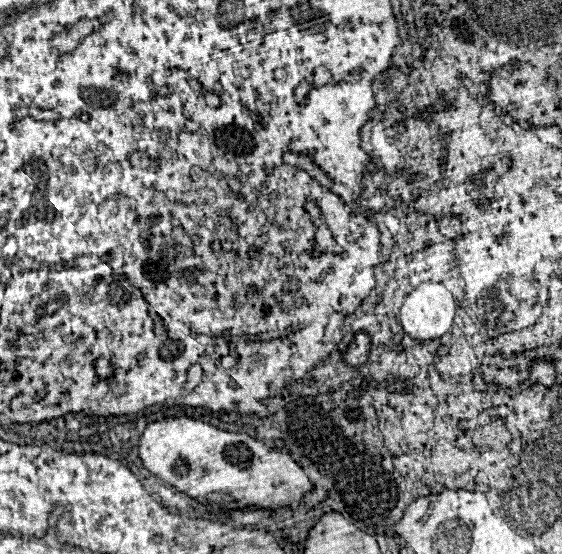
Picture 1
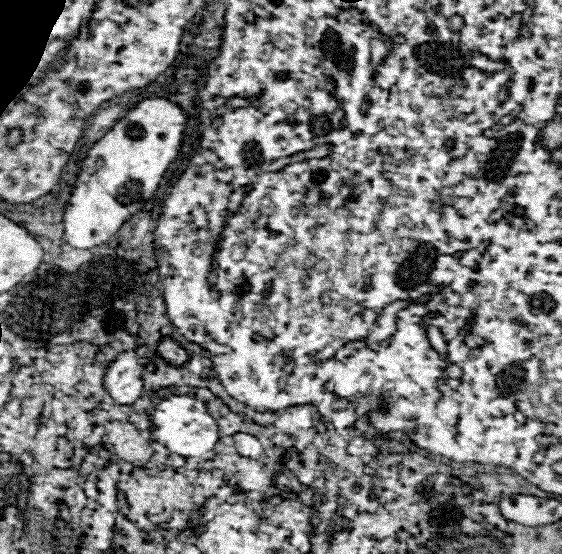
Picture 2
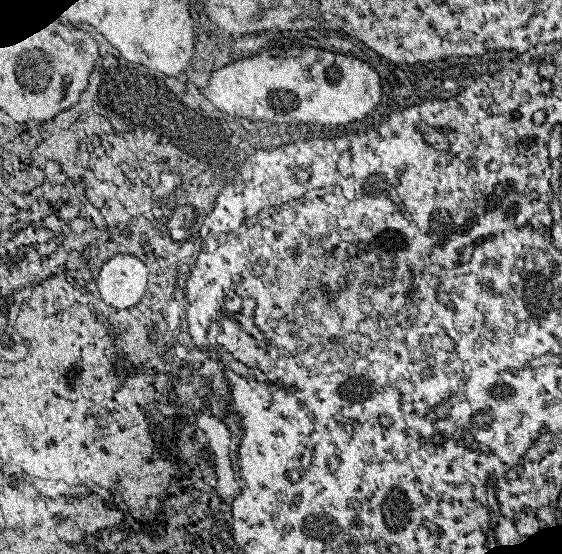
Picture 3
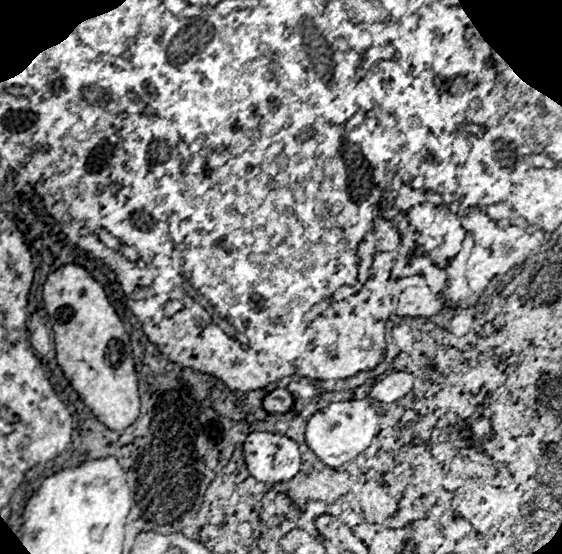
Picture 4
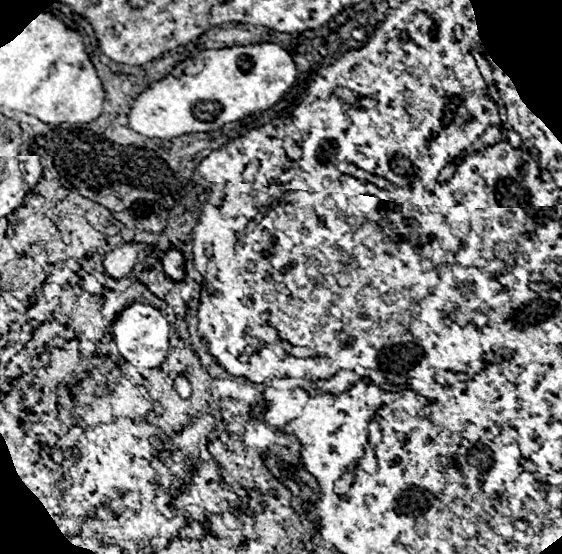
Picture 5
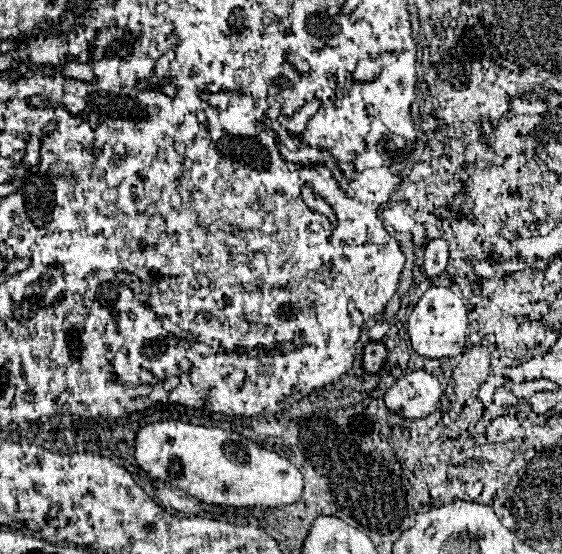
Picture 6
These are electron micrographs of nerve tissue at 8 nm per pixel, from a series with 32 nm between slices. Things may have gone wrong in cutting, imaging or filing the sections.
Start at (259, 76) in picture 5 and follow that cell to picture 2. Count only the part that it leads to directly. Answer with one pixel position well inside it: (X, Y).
(134, 154)

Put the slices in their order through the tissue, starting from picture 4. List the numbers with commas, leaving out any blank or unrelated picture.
4, 6, 2, 5, 1, 3

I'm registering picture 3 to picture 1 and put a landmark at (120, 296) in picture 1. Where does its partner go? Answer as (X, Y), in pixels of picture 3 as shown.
(439, 218)

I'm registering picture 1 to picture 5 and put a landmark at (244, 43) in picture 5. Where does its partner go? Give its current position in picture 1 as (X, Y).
(169, 487)

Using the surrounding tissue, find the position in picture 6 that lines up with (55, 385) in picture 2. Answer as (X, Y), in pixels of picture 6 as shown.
(440, 458)

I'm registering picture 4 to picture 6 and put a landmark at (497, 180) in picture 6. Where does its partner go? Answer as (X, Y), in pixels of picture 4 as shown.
(491, 386)

